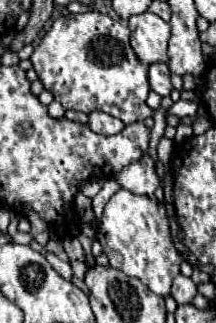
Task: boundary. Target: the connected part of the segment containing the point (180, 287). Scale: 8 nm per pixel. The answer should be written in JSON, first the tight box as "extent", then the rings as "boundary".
{"extent":[171,275,197,305],"boundary":[[[177,275],[175,281],[173,281],[171,295],[173,295],[173,299],[175,299],[179,305],[191,303],[193,297],[197,295],[197,285],[195,285],[189,277],[185,277],[185,275]]]}

